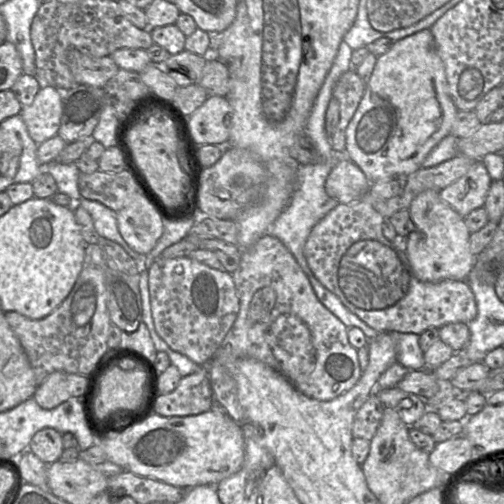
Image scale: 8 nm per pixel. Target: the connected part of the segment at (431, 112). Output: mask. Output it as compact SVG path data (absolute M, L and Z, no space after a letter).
M430 28L401 38L386 53L377 56L362 100L347 127L346 148L341 158L346 157L356 164L371 184L398 174L409 176L421 168L435 146L451 134L457 112L449 95L445 66L436 52Z

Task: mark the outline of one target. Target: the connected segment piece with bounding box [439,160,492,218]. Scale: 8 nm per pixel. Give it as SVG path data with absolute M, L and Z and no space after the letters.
M475 160L467 173L442 189L441 199L456 210L463 218L477 208L484 207L492 183L485 165Z

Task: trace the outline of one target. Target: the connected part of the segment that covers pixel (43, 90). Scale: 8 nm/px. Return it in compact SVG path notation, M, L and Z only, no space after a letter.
M53 86L41 87L33 103L22 107L20 116L37 145L57 136L62 116L61 91Z

